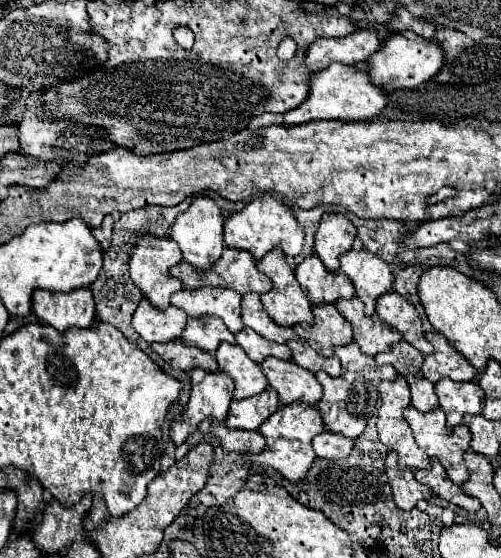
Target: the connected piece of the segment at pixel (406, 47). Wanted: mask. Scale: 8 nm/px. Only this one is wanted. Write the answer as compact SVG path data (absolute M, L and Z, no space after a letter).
M400 30L390 34L382 48L378 52L374 52L368 58L368 66L370 66L370 78L374 84L384 86L388 92L394 92L398 88L416 88L422 82L428 82L432 76L436 76L440 72L440 68L444 66L444 50L434 44L432 40L424 40L418 34L412 34L408 30Z

